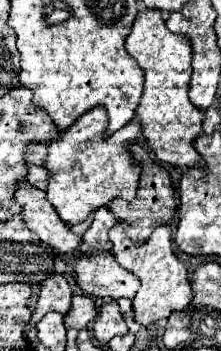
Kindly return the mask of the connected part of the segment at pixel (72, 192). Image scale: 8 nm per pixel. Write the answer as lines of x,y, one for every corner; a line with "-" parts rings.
96,105
48,145
46,169
50,173
50,185
46,193
48,201
56,207
58,215
68,225
84,221
92,211
108,205
116,197
124,197
128,201
136,197
140,169
132,159
130,145
136,139
142,139
142,127
138,121
132,121
112,135
106,135
106,127
106,109
102,105

